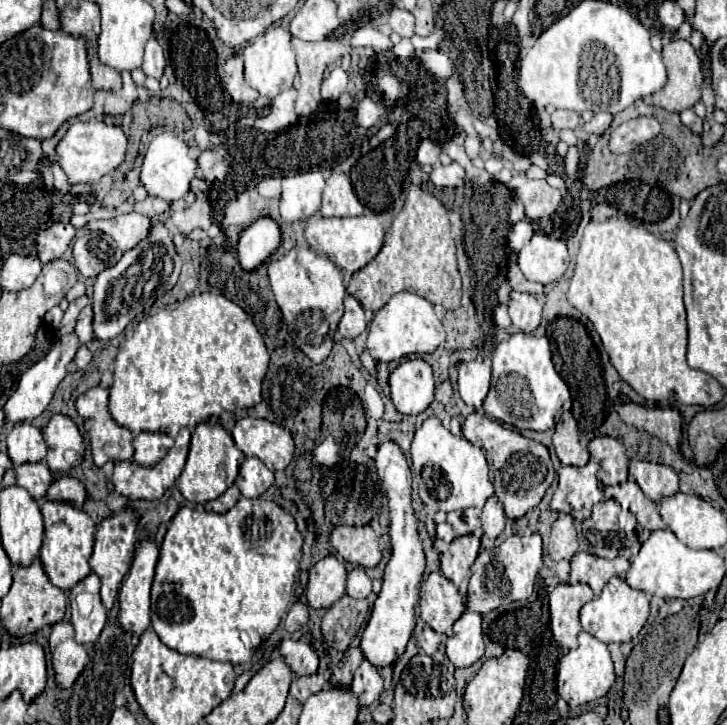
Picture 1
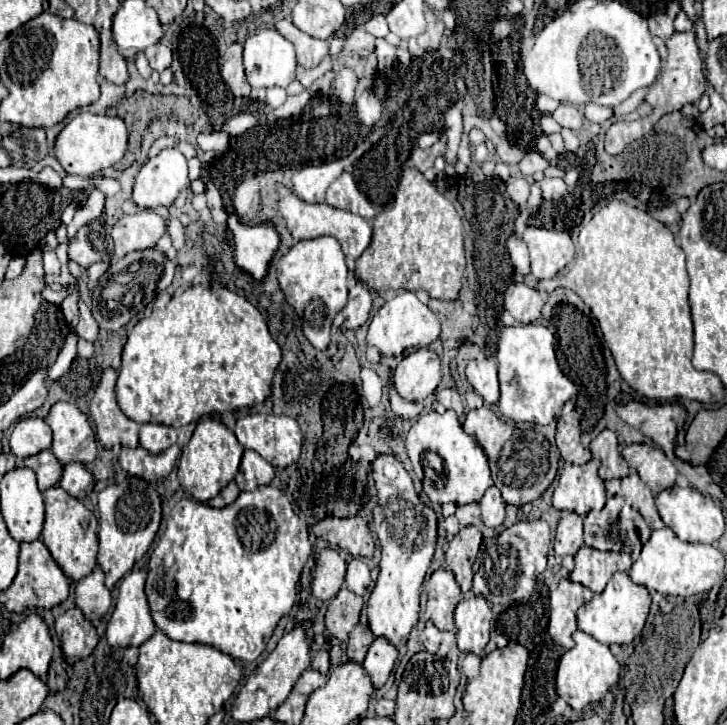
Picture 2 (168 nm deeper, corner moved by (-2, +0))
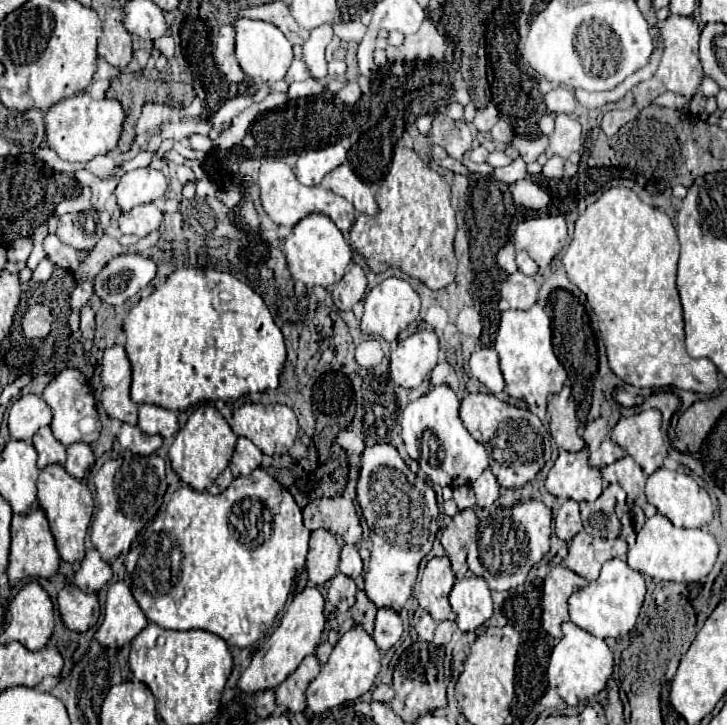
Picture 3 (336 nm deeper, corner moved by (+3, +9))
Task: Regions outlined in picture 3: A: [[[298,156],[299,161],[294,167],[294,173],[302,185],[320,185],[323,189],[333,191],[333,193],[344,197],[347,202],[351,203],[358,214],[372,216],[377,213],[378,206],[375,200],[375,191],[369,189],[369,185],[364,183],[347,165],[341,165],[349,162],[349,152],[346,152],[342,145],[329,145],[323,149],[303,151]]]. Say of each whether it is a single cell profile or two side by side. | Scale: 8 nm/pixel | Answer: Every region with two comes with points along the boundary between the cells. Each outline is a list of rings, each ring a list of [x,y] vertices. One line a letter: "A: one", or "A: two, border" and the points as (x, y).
A: two, border (340, 165), (333, 168), (320, 181), (320, 184)

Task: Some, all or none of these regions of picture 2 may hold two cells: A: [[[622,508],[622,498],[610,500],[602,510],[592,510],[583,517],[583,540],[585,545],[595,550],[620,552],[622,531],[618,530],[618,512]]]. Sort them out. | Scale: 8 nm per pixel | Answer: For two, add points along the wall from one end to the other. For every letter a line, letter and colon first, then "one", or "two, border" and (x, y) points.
A: one

